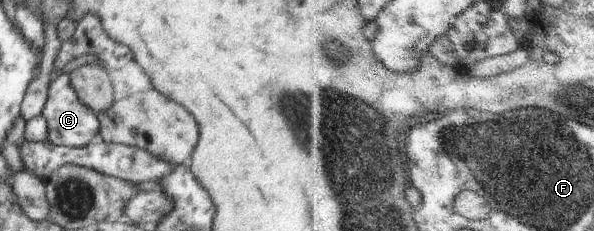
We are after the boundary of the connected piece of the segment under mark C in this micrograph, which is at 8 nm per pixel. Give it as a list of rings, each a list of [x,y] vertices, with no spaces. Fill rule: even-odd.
[[[67,72],[59,73],[49,84],[47,101],[42,116],[48,123],[48,141],[58,146],[72,148],[86,146],[98,139],[100,121],[96,113],[83,105],[70,84],[70,75]]]

